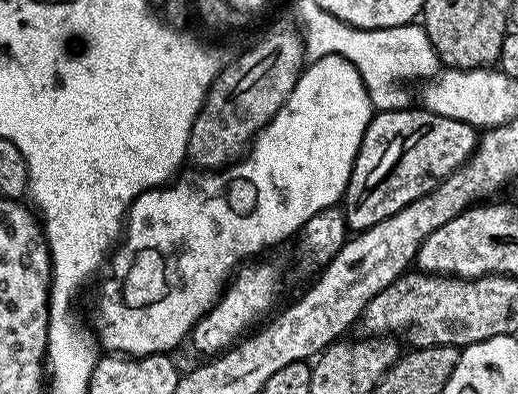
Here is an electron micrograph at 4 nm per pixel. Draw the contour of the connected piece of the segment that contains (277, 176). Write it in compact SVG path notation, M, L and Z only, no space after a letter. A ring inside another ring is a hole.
M338 55L313 59L301 71L300 79L294 85L294 89L283 109L256 134L251 147L248 148L243 157L237 159L234 163L229 163L226 169L189 170L189 175L181 174L179 177L165 183L162 187L156 187L153 191L144 191L140 194L128 211L126 230L110 255L110 266L107 268L107 271L109 270L108 280L101 285L100 296L96 299L96 327L94 326L94 334L99 346L108 353L115 353L125 357L139 357L141 355L172 353L172 350L183 339L185 342L191 336L192 328L195 327L199 319L220 300L230 276L237 268L252 261L255 255L262 254L267 247L276 247L279 243L286 242L292 234L293 238L297 233L304 230L306 221L310 221L310 217L314 217L314 213L322 213L322 209L337 206L343 200L344 190L347 189L352 176L352 167L356 163L356 155L362 145L364 131L368 128L368 123L372 120L373 114L372 99L368 95L367 87L354 64Z

